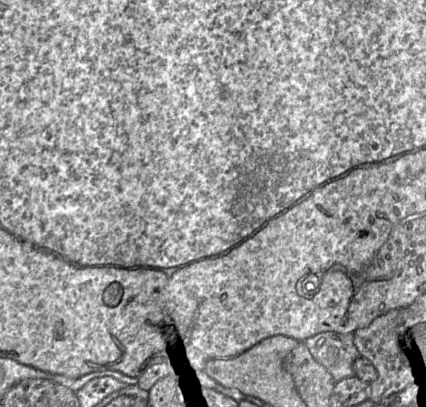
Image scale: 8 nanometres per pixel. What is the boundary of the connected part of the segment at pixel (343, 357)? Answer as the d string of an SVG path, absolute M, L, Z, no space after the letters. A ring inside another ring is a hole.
M323 332L300 343L304 343L313 358L339 382L355 376L353 364L360 355L353 338L353 333Z

